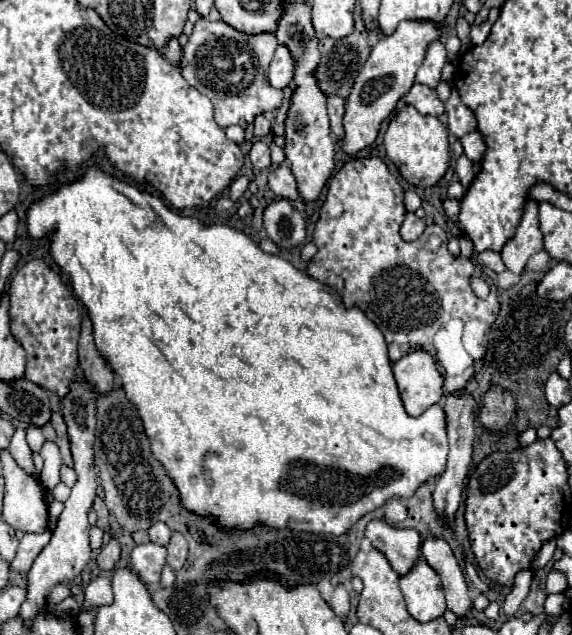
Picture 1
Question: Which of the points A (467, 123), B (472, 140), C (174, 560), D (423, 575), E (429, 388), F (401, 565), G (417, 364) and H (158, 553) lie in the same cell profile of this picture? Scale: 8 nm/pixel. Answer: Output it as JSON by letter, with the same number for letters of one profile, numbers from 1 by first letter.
{"A":1,"B":2,"C":3,"D":4,"E":5,"F":6,"G":5,"H":7}

